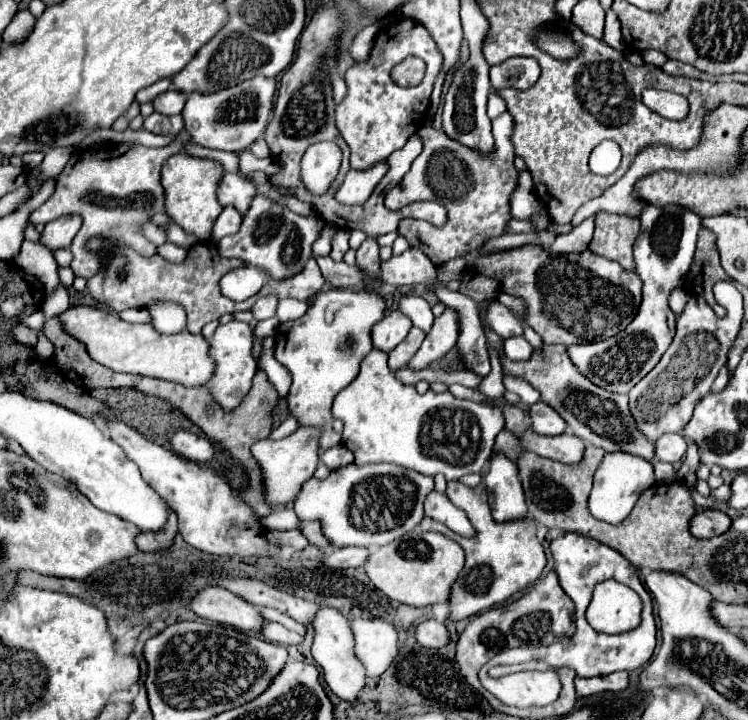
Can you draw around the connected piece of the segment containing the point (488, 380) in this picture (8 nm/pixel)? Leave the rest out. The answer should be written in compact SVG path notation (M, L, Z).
M491 346L488 347L488 351L490 354L492 370L487 375L487 377L483 379L478 387L478 391L490 398L500 398L503 397L505 392L505 388L502 386L503 379L501 377L503 376L503 371L500 363L500 356Z

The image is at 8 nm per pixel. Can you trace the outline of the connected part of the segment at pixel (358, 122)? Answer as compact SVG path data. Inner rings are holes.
M400 19L386 23L376 39L374 47L364 61L356 61L344 75L348 85L348 95L336 107L336 127L344 141L348 143L352 157L350 163L354 169L372 167L378 159L386 159L390 153L402 149L410 135L420 129L420 123L428 105L434 79L442 67L442 55L438 55L432 35L414 19ZM407 56L418 56L426 63L426 75L416 87L398 87L390 71Z

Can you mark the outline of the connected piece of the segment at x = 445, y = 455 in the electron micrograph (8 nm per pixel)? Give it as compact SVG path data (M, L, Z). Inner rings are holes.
M372 349L362 361L358 377L342 389L334 397L332 405L334 419L344 423L342 443L354 453L356 465L368 463L396 463L400 467L418 471L422 475L438 475L442 473L446 481L458 481L468 473L482 473L488 467L488 459L492 455L494 439L504 427L504 415L500 407L480 405L468 399L458 399L450 391L434 393L428 389L420 395L412 385L400 383L394 373L388 369L388 355L380 349Z

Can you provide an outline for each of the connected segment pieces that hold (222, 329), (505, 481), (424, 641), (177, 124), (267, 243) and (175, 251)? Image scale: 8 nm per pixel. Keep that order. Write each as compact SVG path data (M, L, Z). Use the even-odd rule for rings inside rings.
M232 321L228 325L220 325L214 333L214 337L210 339L210 351L212 351L212 359L216 361L216 373L210 379L210 383L206 383L206 387L212 391L214 399L228 411L234 409L248 393L250 385L252 385L252 377L256 373L256 359L252 357L252 329L242 323L242 321Z
M504 453L492 455L490 469L484 475L484 483L490 495L492 517L498 523L522 519L528 515L522 483L518 477L518 467Z
M424 621L416 629L416 641L422 647L428 647L428 649L440 649L440 647L446 647L448 645L450 633L448 633L448 629L446 629L444 623Z
M152 113L150 117L146 117L144 121L144 129L152 131L152 133L160 133L160 135L178 135L184 129L182 123L182 115L176 117L168 117L168 115L160 115L160 113Z
M256 195L250 211L244 215L240 231L218 241L218 251L222 257L238 257L248 265L264 267L272 279L286 279L296 275L296 271L302 271L304 263L312 257L312 243L320 237L322 227L324 223L314 215L296 215L266 195Z
M164 243L158 247L158 255L162 255L164 259L172 261L172 263L182 263L186 257L186 249L174 245L174 243Z

